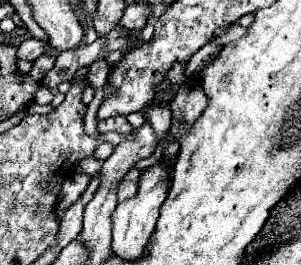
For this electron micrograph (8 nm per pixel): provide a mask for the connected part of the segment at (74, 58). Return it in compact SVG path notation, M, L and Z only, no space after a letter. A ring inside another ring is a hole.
M98 38L96 42L80 48L80 50L68 50L60 52L60 56L56 58L54 68L44 76L42 84L46 88L56 88L60 82L68 82L74 78L74 72L78 70L78 66L86 66L90 62L94 62L94 58L98 58L102 46L106 44L106 40Z

